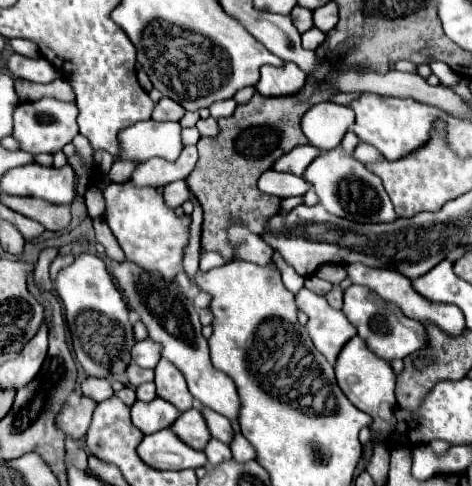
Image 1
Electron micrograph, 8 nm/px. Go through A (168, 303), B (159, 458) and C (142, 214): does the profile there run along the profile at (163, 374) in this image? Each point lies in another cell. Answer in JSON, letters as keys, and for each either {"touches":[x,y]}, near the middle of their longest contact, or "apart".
{"A":{"touches":[183,376]},"B":"apart","C":"apart"}

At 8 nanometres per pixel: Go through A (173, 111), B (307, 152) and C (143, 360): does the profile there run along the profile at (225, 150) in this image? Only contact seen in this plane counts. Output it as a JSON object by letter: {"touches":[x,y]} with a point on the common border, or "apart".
{"A":"apart","B":{"touches":[288,152]},"C":"apart"}

